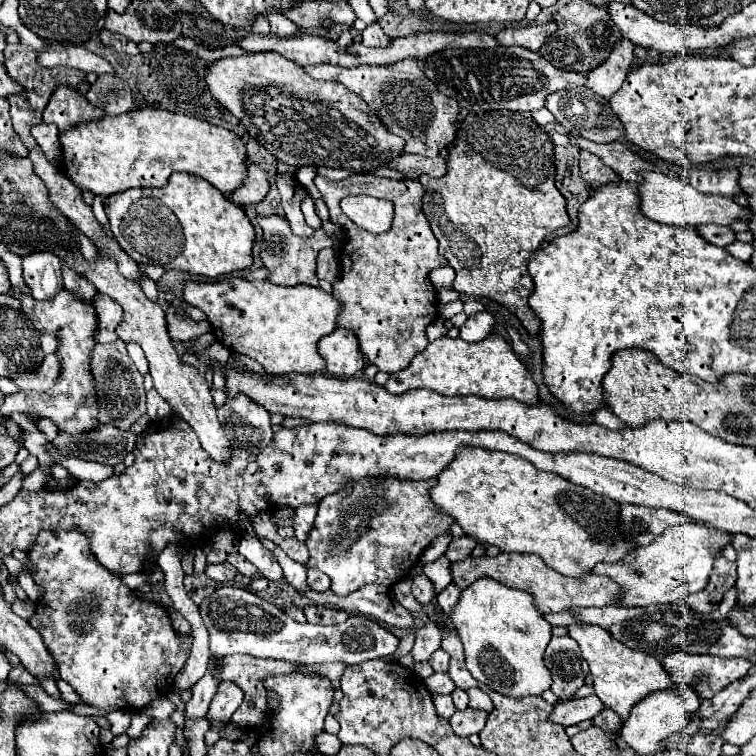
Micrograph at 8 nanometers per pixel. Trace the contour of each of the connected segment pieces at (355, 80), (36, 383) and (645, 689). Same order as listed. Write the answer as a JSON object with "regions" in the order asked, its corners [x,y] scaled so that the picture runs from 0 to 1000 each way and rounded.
{"regions":[[[[533,78],[520,86],[475,86],[470,91],[454,91],[433,83],[406,86],[401,91],[414,104],[448,107],[462,120],[475,126],[517,176],[536,184],[536,202],[578,208],[602,187],[607,139],[586,123],[578,123],[578,115],[557,97],[557,89],[560,81],[554,78]]],[[[73,467],[62,470],[54,488],[49,493],[30,493],[17,499],[17,504],[25,509],[25,515],[41,515],[41,517],[65,517],[75,504],[81,493],[81,478]]],[[[753,827],[753,843],[758,843],[774,874],[779,877],[782,893],[784,893],[784,909],[787,919],[806,935],[811,938],[821,954],[829,954],[832,940],[837,933],[843,933],[848,925],[853,925],[858,917],[877,914],[877,911],[890,911],[888,896],[877,888],[874,877],[864,866],[853,866],[848,861],[832,858],[824,851],[816,851],[800,832],[787,829],[787,827]]]]}

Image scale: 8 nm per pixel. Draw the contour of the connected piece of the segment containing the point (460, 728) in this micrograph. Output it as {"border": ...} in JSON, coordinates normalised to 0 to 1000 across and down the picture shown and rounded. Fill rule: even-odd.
{"border":[[[618,935],[615,940],[604,940],[594,951],[602,972],[612,975],[612,978],[626,972],[626,970],[634,970],[642,962],[642,954],[644,954],[644,943],[642,940],[626,940],[623,935]]]}

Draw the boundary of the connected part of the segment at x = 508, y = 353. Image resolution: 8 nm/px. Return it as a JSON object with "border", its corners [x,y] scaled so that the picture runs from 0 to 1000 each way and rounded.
{"border":[[[655,440],[634,454],[615,454],[610,448],[583,446],[573,451],[567,459],[562,459],[562,464],[557,464],[552,472],[546,472],[538,488],[515,496],[515,504],[509,509],[509,515],[522,522],[557,512],[573,515],[583,522],[631,522],[639,528],[676,525],[694,536],[710,536],[713,530],[710,509],[702,493],[681,470],[676,456]]]}

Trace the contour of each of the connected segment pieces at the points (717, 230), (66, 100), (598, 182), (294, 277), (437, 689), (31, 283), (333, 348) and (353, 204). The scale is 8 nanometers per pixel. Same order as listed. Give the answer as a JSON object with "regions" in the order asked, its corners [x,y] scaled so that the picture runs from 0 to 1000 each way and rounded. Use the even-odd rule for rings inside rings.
{"regions":[[[[925,298],[922,308],[935,321],[948,324],[948,327],[959,327],[959,324],[964,324],[964,321],[972,319],[972,308],[964,300],[956,300],[956,298]]],[[[81,115],[70,123],[65,139],[60,142],[57,163],[73,163],[78,173],[86,173],[112,160],[136,157],[136,152],[139,152],[136,144],[123,142],[97,115]]],[[[769,202],[766,224],[769,224],[769,237],[779,247],[798,247],[803,242],[821,239],[819,234],[813,234],[813,229],[808,229],[808,224],[800,224],[800,218],[795,218],[795,210],[784,208],[782,202]]],[[[345,287],[343,298],[348,303],[348,316],[361,316],[361,319],[348,319],[345,327],[345,343],[351,348],[351,353],[356,356],[356,372],[364,377],[374,377],[374,380],[388,380],[388,377],[422,377],[422,369],[417,364],[417,343],[419,335],[430,327],[440,327],[440,316],[425,303],[417,306],[414,313],[401,316],[385,308],[382,295],[372,287]],[[372,340],[372,343],[369,343]],[[369,345],[374,345],[374,351],[369,351]]],[[[573,890],[570,896],[562,898],[562,906],[570,917],[578,917],[578,919],[597,919],[602,914],[602,903],[591,890]]],[[[67,335],[30,340],[30,369],[49,398],[65,398],[83,382],[81,345]]],[[[443,435],[438,443],[422,451],[422,470],[430,475],[430,488],[440,499],[467,499],[472,491],[483,485],[478,464],[472,462],[472,446],[462,440],[462,435]]],[[[464,258],[451,266],[454,282],[478,303],[491,308],[509,308],[520,292],[520,271],[509,263],[485,258]]]]}

